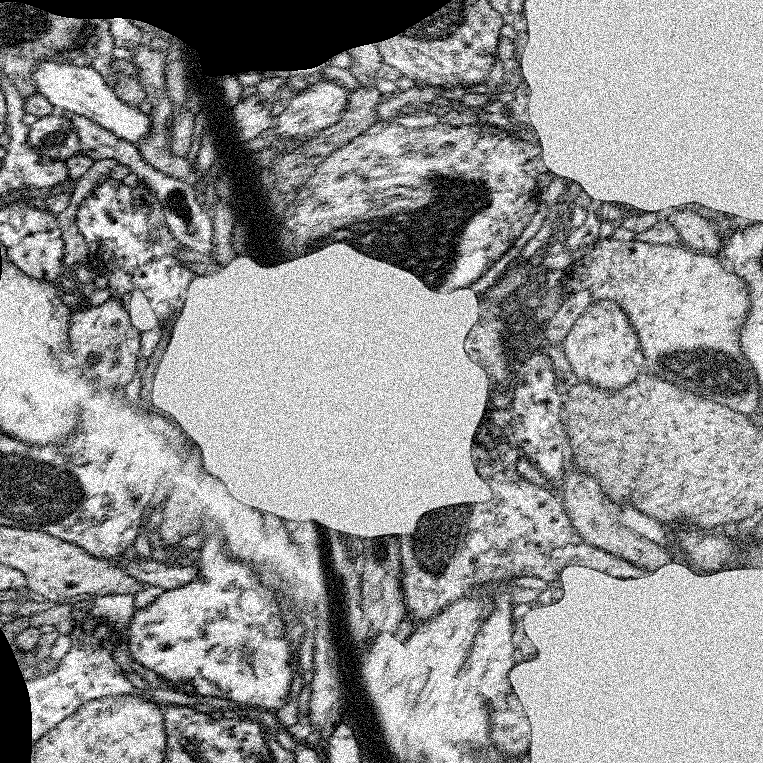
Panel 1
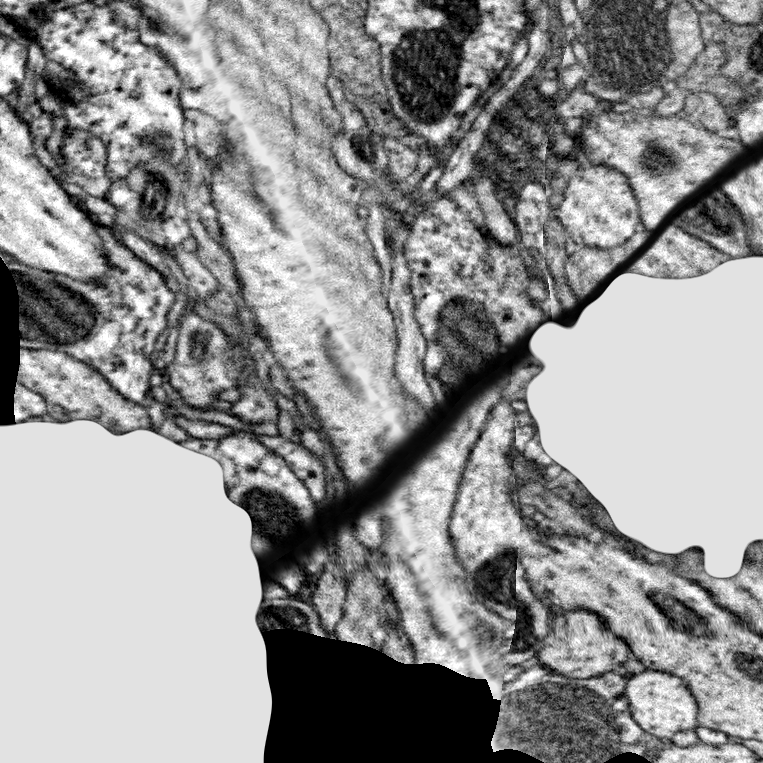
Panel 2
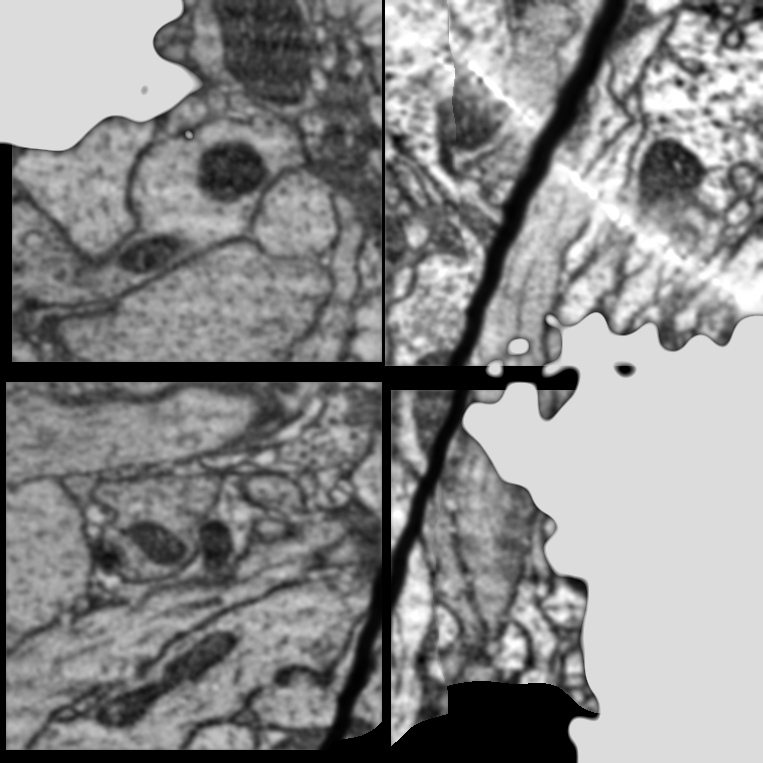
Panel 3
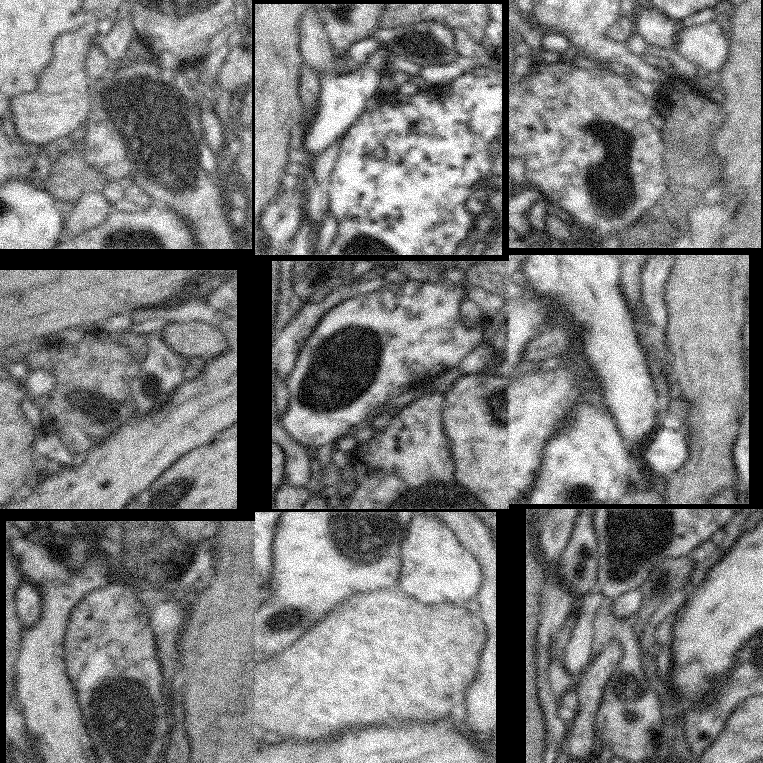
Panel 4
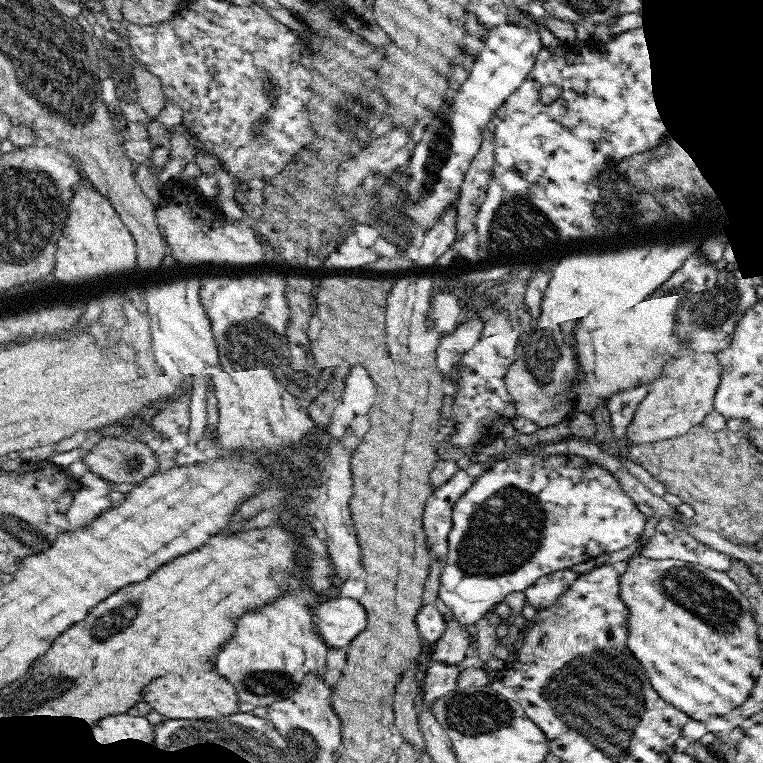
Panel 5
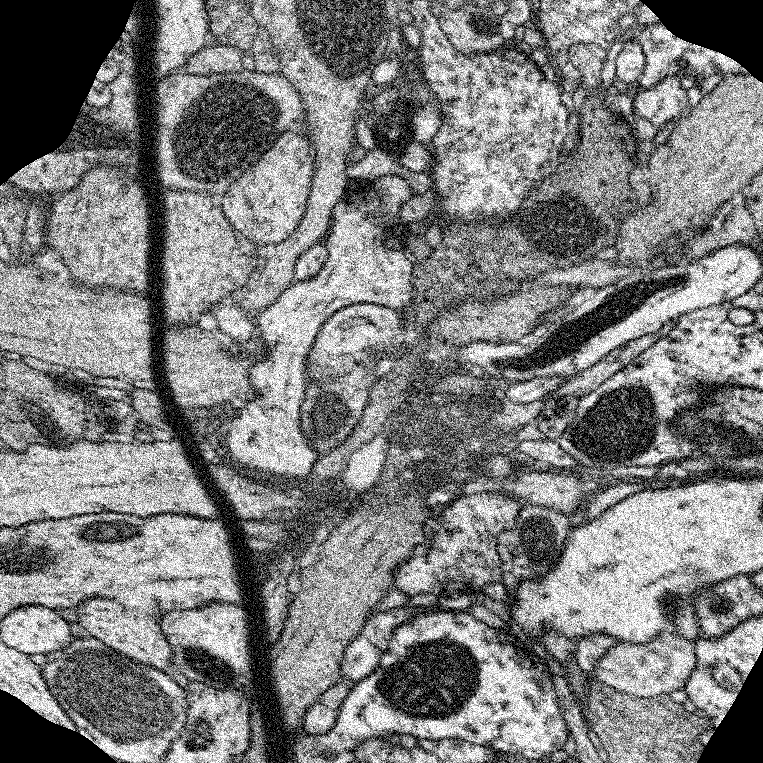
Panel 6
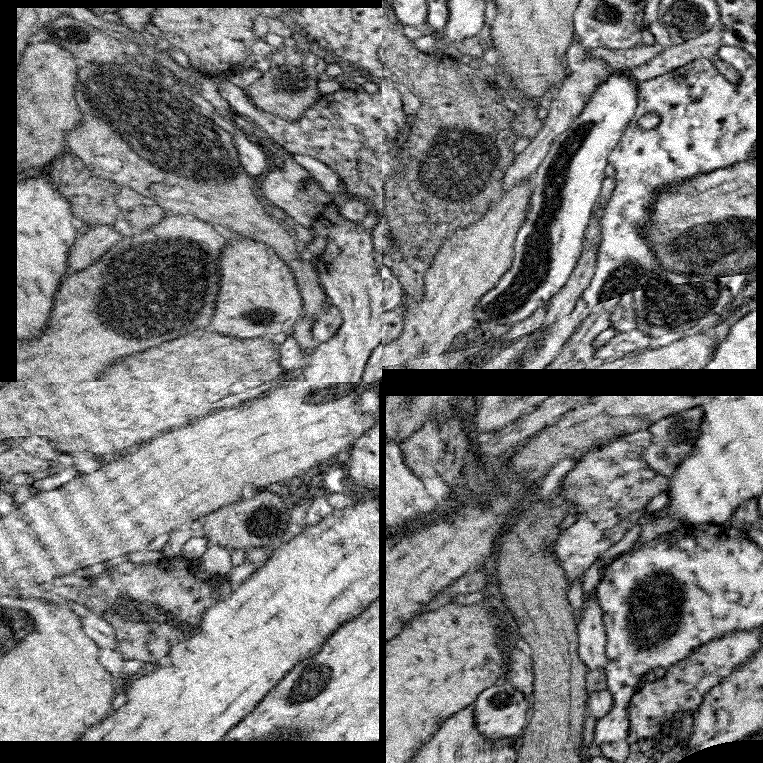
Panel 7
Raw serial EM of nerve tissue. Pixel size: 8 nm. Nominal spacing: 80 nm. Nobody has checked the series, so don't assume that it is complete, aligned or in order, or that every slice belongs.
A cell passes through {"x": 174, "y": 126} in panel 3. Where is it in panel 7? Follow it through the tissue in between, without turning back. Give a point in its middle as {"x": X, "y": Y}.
{"x": 94, "y": 245}

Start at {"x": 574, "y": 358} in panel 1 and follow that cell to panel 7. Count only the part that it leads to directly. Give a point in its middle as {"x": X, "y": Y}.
{"x": 263, "y": 303}

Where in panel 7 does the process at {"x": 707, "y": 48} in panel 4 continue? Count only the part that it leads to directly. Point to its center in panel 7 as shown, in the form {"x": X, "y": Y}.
{"x": 466, "y": 18}

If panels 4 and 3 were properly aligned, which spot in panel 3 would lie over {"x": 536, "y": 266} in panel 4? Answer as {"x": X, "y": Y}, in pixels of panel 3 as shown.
{"x": 364, "y": 472}

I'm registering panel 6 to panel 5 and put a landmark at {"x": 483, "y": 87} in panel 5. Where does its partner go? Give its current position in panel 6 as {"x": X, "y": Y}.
{"x": 692, "y": 281}

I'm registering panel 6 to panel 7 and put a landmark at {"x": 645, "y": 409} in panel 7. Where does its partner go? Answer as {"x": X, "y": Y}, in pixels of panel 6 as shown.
{"x": 521, "y": 492}

